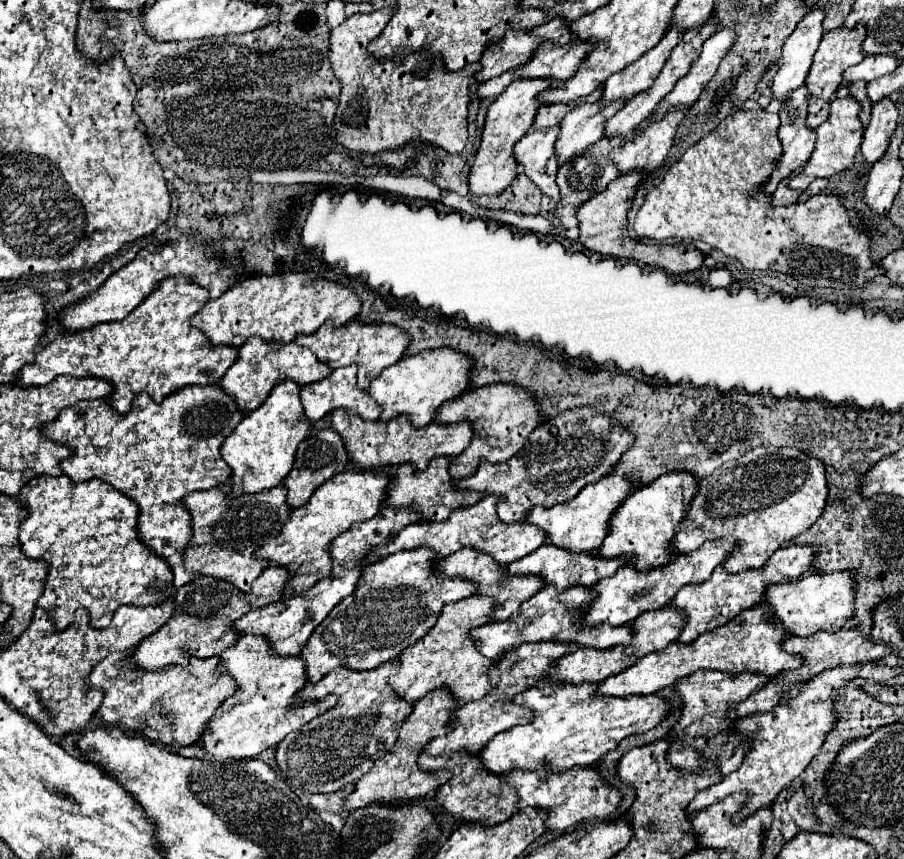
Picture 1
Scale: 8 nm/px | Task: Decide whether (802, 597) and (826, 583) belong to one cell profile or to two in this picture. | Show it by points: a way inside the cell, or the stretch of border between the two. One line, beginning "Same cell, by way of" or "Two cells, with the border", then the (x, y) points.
Same cell, by way of (826, 586)

